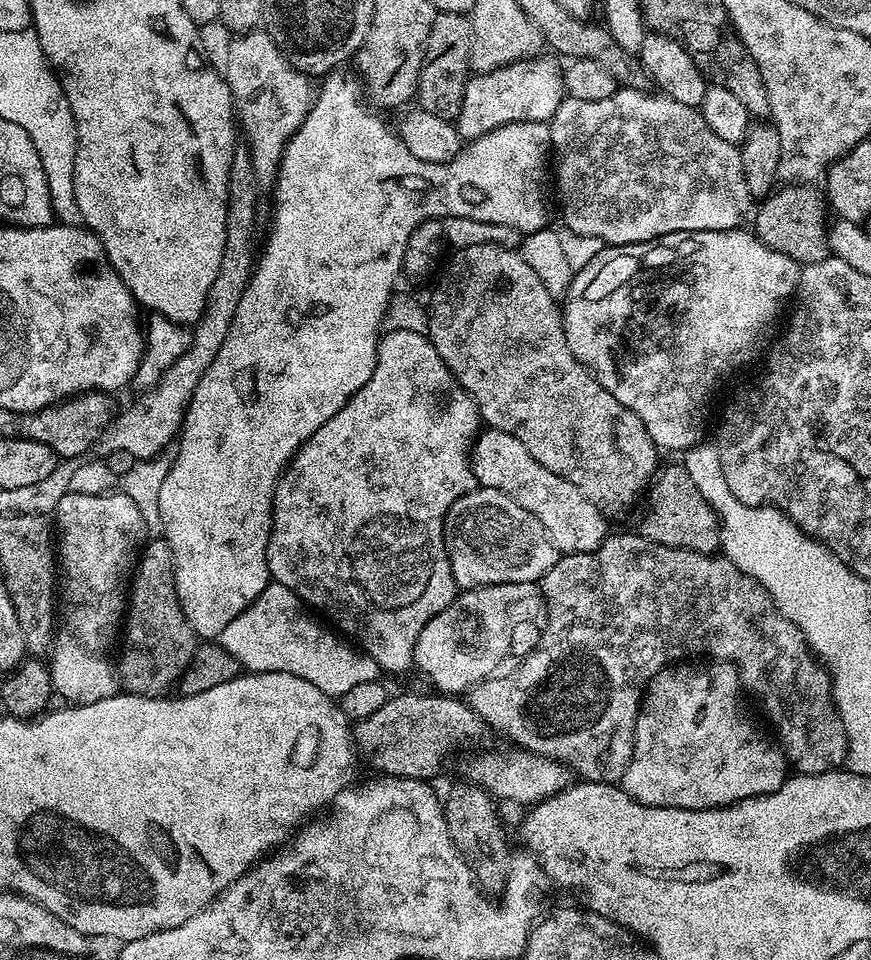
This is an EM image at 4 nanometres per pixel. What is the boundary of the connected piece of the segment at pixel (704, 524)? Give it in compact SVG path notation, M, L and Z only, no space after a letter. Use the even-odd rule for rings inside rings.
M683 463L668 464L657 471L651 484L646 488L648 509L639 531L647 540L658 542L671 548L685 548L691 552L715 553L720 548L720 525L716 512L694 486L690 474L686 474Z

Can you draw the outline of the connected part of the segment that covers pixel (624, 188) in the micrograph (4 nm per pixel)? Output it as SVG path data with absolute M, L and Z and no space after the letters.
M617 87L614 94L610 94L610 98L598 98L598 102L582 102L571 98L564 99L558 106L558 110L552 115L550 127L552 130L552 142L550 145L551 155L554 157L554 192L560 195L560 212L564 215L562 221L563 227L569 228L574 234L590 234L594 238L604 241L605 245L611 246L614 244L645 244L647 240L656 240L660 236L666 234L674 234L675 232L709 232L710 230L722 230L723 232L733 231L737 227L736 224L744 216L744 211L748 208L750 197L748 195L748 187L746 186L746 178L742 174L742 158L740 157L740 149L735 144L726 142L722 138L718 138L718 134L714 134L714 130L710 130L710 126L706 126L704 115L695 108L690 106L682 106L682 102L674 102L669 96L663 94L655 94L651 96L651 91L642 88L625 88Z

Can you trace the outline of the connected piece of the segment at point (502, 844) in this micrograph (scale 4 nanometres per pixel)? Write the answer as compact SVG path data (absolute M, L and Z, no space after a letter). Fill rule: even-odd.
M461 783L449 790L448 800L446 796L442 804L448 833L454 842L456 853L471 870L476 887L485 894L499 894L506 886L510 851L508 852L508 844L504 841L504 828L500 825L500 816L496 813L497 801L491 792L480 785Z

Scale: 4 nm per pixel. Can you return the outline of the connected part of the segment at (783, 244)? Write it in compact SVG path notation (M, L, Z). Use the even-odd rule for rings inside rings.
M792 182L787 186L780 187L777 187L761 203L765 204L757 210L754 235L763 244L770 246L770 250L778 250L778 254L786 254L790 258L794 258L801 266L813 264L819 260L827 260L830 253L828 251L826 219L824 220L826 200L821 189L809 186L804 182Z

